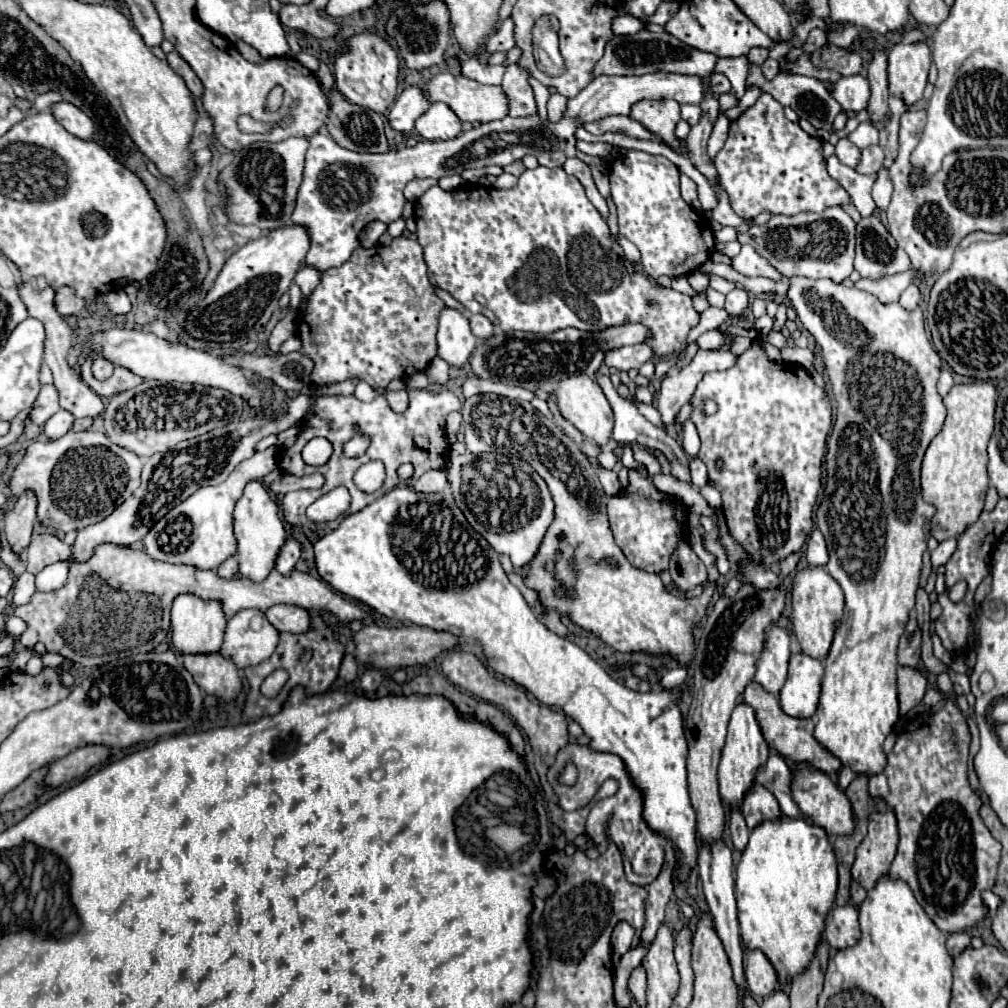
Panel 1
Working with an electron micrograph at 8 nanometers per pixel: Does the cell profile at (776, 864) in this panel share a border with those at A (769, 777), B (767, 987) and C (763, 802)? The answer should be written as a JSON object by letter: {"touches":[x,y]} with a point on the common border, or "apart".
{"A":{"touches":[791,817]},"B":{"touches":[768,961]},"C":{"touches":[767,821]}}

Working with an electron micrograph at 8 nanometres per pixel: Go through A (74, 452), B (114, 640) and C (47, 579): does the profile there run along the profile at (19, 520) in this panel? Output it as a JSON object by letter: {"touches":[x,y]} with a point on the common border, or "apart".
{"A":{"touches":[34,497]},"B":{"touches":[29,543]},"C":"apart"}

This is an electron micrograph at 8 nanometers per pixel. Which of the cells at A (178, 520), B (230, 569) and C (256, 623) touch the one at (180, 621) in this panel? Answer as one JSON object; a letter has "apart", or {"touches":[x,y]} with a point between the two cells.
{"A":"apart","B":"apart","C":{"touches":[223,634]}}

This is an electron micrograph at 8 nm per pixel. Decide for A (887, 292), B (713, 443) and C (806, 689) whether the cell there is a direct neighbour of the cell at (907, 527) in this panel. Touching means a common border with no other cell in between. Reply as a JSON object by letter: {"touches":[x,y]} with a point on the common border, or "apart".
{"A":{"touches":[874,295]},"B":{"touches":[825,453]},"C":{"touches":[820,689]}}

